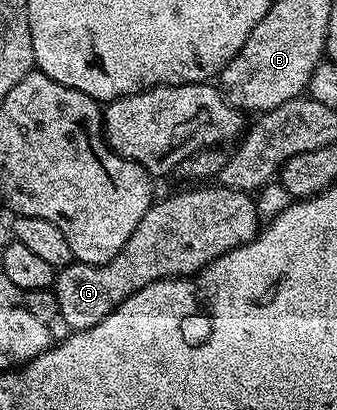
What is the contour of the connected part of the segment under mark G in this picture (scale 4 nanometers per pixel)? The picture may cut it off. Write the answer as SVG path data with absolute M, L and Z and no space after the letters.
M195 186L192 192L181 192L171 196L168 200L152 203L151 209L137 222L137 230L125 242L125 246L115 255L108 264L80 264L71 263L67 268L58 269L53 291L59 307L59 320L68 324L71 332L84 332L90 328L99 327L107 315L121 302L125 302L137 290L147 288L158 280L167 280L167 272L175 272L179 268L179 232L183 236L211 236L215 240L215 248L224 248L232 252L242 244L254 240L261 231L261 217L256 208L256 201L248 193L238 192L236 188L222 186Z

